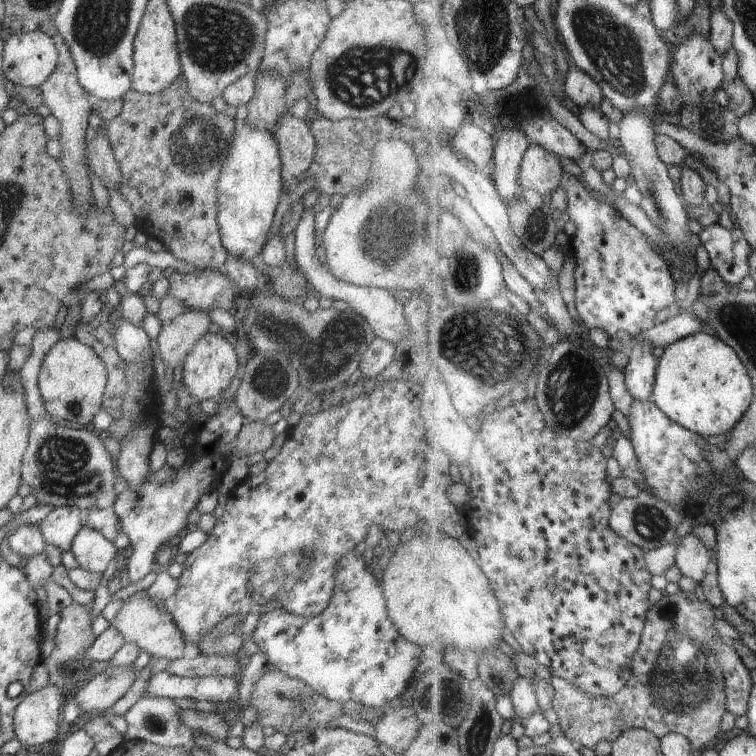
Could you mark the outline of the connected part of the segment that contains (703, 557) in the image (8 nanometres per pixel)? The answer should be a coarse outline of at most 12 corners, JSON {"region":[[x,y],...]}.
{"region":[[693,532],[679,540],[678,566],[702,583],[716,568]]}

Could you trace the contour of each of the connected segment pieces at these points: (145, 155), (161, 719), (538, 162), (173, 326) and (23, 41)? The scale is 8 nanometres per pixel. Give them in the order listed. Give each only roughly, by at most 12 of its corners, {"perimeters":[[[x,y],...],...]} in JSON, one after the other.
{"perimeters":[[[180,75],[105,121],[135,226],[223,271],[236,118]],[[141,697],[124,740],[190,750],[197,733],[170,698]],[[531,144],[520,170],[524,189],[546,196],[564,180],[561,158]],[[187,310],[162,324],[164,364],[182,364],[209,332],[204,311]],[[42,31],[4,41],[4,76],[39,87],[58,50]]]}

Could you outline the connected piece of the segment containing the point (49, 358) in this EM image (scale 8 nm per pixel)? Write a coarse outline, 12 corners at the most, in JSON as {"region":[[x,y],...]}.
{"region":[[72,336],[44,356],[44,413],[86,426],[102,408],[107,372]]}

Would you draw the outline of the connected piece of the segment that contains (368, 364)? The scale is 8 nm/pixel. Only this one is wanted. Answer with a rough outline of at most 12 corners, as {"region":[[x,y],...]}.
{"region":[[375,336],[360,358],[361,380],[377,378],[395,346]]}

